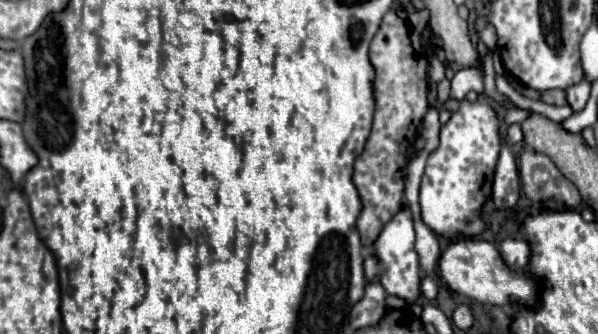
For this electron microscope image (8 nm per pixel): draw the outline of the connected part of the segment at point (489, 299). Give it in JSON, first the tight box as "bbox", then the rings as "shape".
{"bbox":[438,238,538,306],"shape":[[[456,238],[450,240],[448,246],[442,250],[438,260],[438,270],[444,282],[458,294],[464,294],[472,300],[484,304],[498,304],[510,306],[514,302],[524,306],[534,306],[538,300],[538,284],[526,272],[516,276],[510,268],[502,262],[494,244],[478,238]]]}

